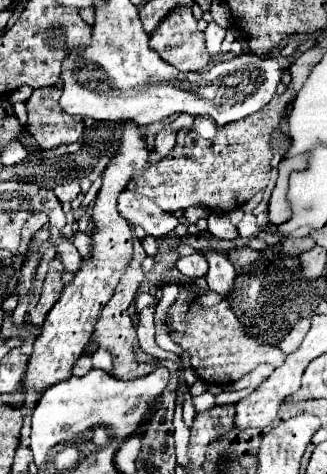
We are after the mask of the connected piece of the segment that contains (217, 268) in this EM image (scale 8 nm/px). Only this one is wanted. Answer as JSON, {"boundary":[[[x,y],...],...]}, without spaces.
{"boundary":[[[208,253],[206,259],[208,259],[208,265],[210,265],[210,269],[206,273],[208,289],[226,297],[228,291],[232,289],[232,285],[234,285],[234,277],[236,277],[232,263],[222,253]]]}

